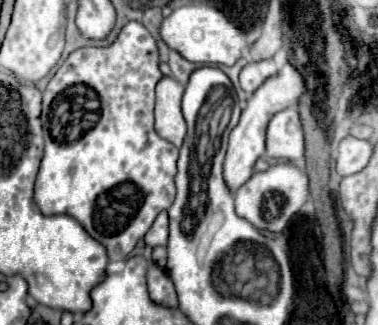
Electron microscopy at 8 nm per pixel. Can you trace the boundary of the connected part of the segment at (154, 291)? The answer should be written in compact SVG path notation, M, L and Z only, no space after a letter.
M150 264L150 268L146 270L146 284L148 284L150 300L154 304L164 306L164 308L178 308L174 284L162 268L158 268L156 264Z

